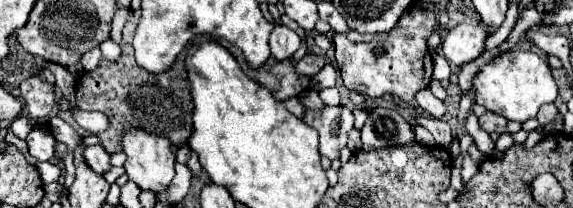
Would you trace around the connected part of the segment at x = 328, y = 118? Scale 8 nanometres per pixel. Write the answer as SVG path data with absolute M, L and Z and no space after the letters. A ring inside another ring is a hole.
M344 105L308 109L304 115L304 123L308 123L320 133L320 155L332 161L338 159L340 149L346 147L348 133L354 127L354 115Z

